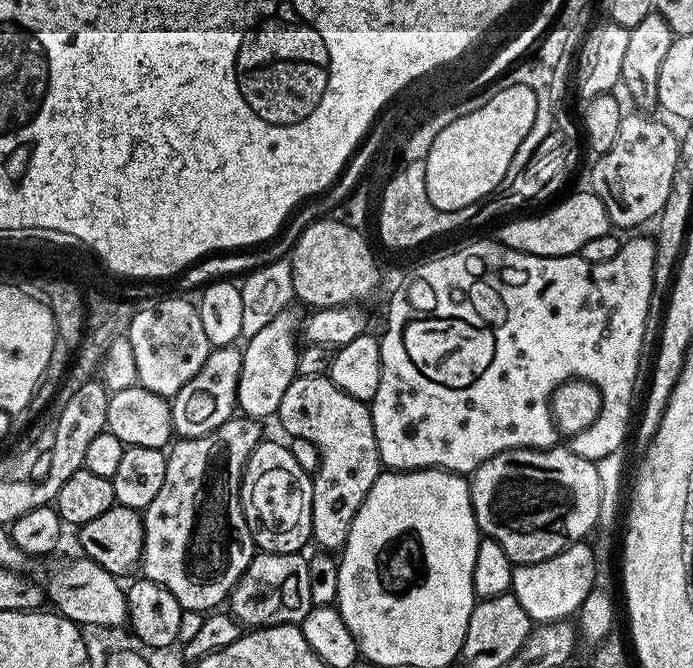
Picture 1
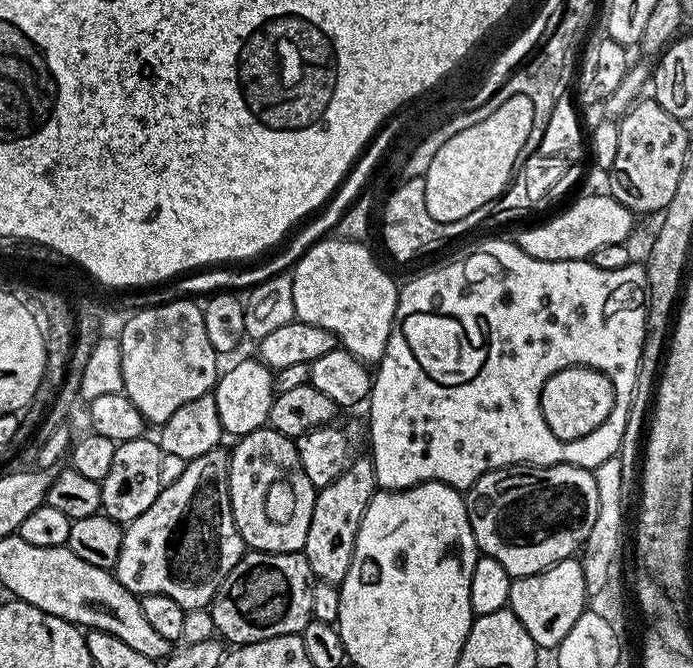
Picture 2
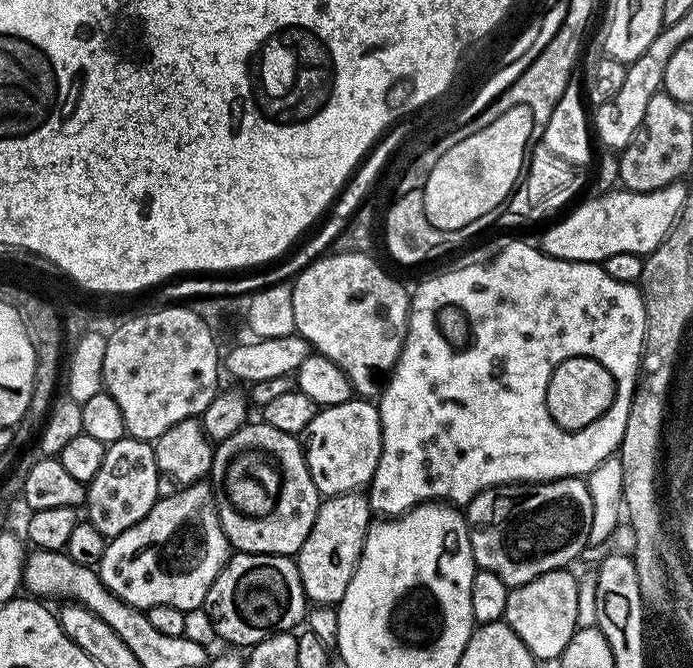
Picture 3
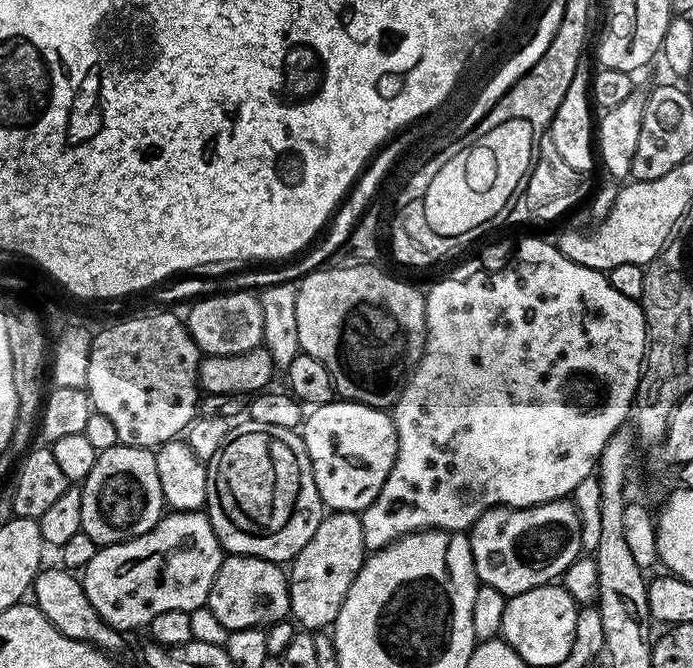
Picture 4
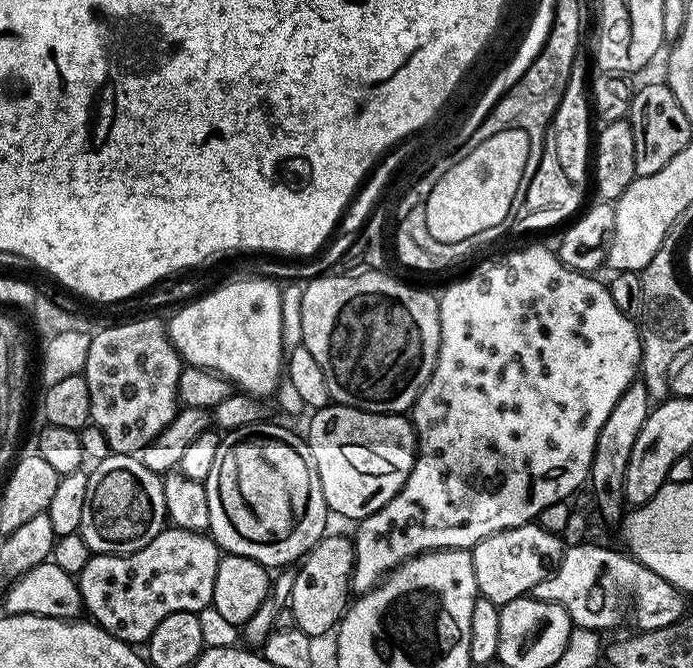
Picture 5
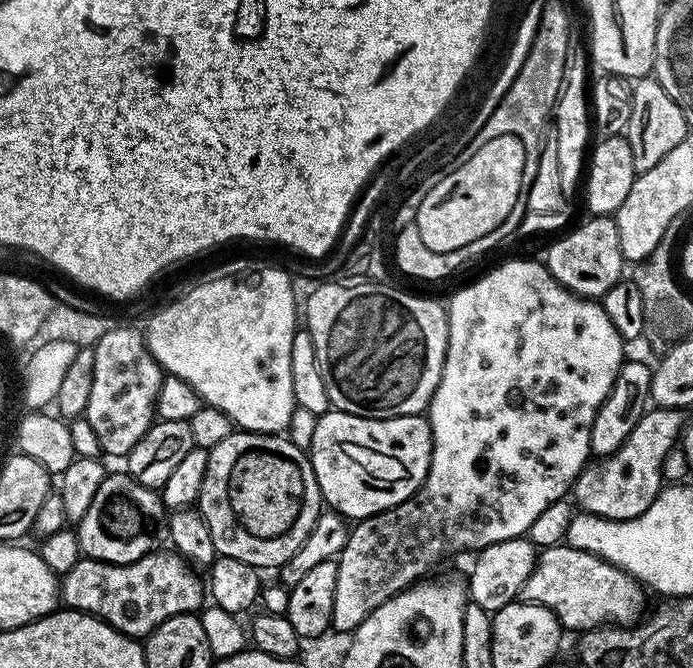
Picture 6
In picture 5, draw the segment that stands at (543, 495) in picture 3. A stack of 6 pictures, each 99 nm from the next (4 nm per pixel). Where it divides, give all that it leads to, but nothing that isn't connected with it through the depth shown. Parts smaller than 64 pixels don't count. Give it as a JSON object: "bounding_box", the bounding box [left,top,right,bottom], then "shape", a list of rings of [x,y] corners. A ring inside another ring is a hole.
{"bounding_box":[470,522,565,606],"shape":[[[538,522],[490,534],[470,549],[476,591],[483,599],[498,606],[514,602],[519,596],[527,596],[555,571],[565,549],[564,540],[557,533],[547,532]]]}

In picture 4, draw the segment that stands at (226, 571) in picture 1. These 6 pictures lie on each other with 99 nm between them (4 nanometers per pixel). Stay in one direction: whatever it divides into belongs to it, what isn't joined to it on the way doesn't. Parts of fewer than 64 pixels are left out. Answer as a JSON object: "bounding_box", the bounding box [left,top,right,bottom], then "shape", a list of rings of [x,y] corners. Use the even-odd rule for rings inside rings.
{"bounding_box":[82,511,225,634],"shape":[[[169,511],[146,534],[126,542],[97,547],[94,558],[90,558],[88,565],[82,569],[84,593],[107,624],[120,632],[131,634],[135,628],[147,629],[148,624],[165,610],[182,610],[191,614],[195,608],[205,607],[225,555],[219,538],[214,534],[214,526],[203,511]]]}

